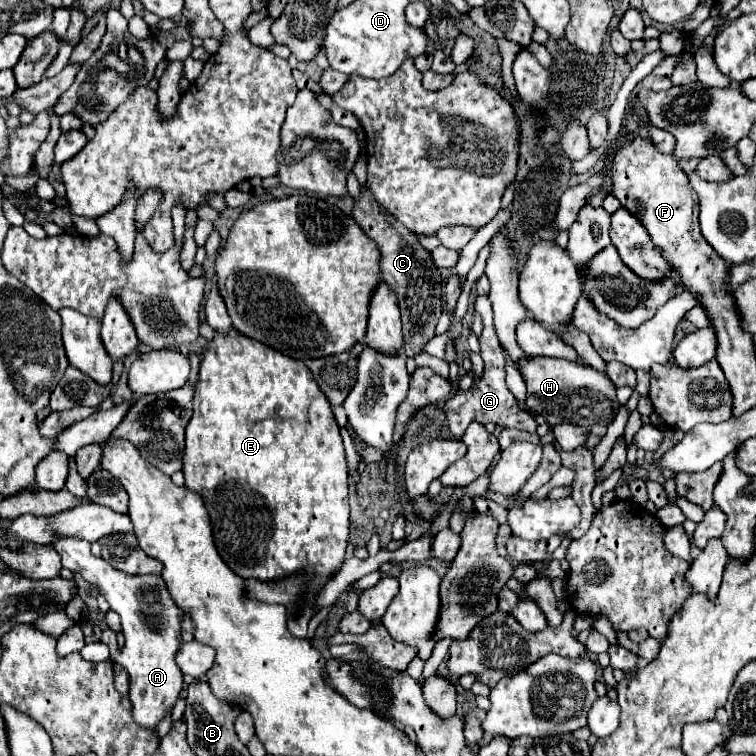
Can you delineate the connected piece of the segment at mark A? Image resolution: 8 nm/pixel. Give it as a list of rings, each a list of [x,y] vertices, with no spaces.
[[[55,536],[53,544],[49,544],[49,546],[53,546],[53,550],[61,556],[63,568],[81,574],[89,584],[97,586],[97,590],[111,604],[111,610],[119,614],[121,626],[123,626],[123,636],[125,636],[123,650],[118,647],[117,636],[110,629],[103,630],[101,642],[109,647],[111,660],[121,664],[127,670],[127,674],[129,674],[129,700],[131,700],[131,708],[133,708],[131,714],[133,714],[135,724],[141,726],[141,728],[157,730],[159,722],[175,706],[175,702],[179,698],[179,692],[183,688],[183,674],[181,674],[179,666],[175,664],[175,654],[177,654],[177,648],[181,644],[181,626],[179,626],[179,622],[181,622],[181,618],[185,614],[175,606],[175,602],[171,600],[171,596],[169,596],[169,592],[165,588],[165,582],[159,576],[131,576],[131,574],[119,572],[119,570],[111,568],[103,558],[93,556],[89,552],[91,544],[85,542],[85,540],[73,540],[73,538]]]

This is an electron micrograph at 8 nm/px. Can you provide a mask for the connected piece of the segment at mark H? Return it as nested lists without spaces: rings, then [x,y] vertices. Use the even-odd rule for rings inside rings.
[[[535,356],[519,362],[523,380],[527,384],[527,406],[539,410],[539,414],[549,422],[549,426],[557,424],[579,424],[591,428],[593,424],[611,424],[617,416],[617,396],[615,384],[605,372],[597,372],[589,366],[567,362],[559,358],[543,358]]]

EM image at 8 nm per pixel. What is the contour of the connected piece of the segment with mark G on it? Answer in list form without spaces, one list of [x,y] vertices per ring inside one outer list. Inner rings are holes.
[[[479,296],[475,300],[475,310],[483,318],[483,332],[479,336],[479,344],[481,344],[481,352],[479,354],[481,354],[481,358],[485,362],[485,370],[483,370],[483,374],[481,374],[477,384],[473,384],[469,390],[457,390],[445,402],[443,410],[445,410],[447,422],[449,422],[449,430],[451,430],[451,434],[455,438],[461,438],[465,434],[467,426],[473,420],[477,420],[479,424],[493,422],[493,424],[503,426],[503,428],[517,428],[517,430],[525,430],[525,432],[535,432],[537,422],[525,410],[519,408],[515,396],[511,394],[511,390],[505,384],[505,354],[503,354],[503,348],[499,346],[495,330],[493,330],[493,312],[491,312],[489,298],[487,296]]]

